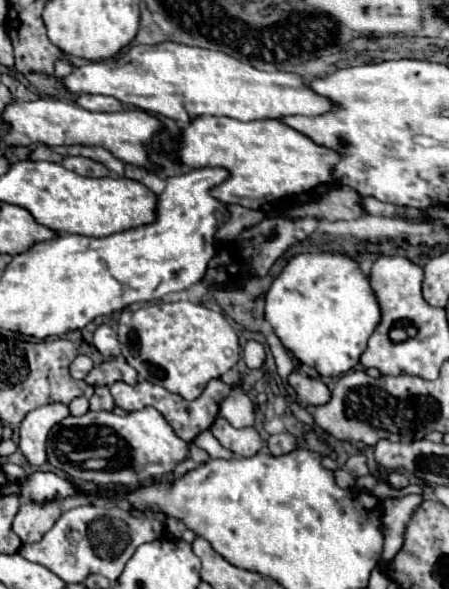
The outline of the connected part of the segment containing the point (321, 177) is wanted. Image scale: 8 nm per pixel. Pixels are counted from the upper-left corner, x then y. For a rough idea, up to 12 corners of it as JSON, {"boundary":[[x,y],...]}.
{"boundary":[[197,117],[159,143],[223,167],[221,203],[319,201],[339,155],[277,119]]}

